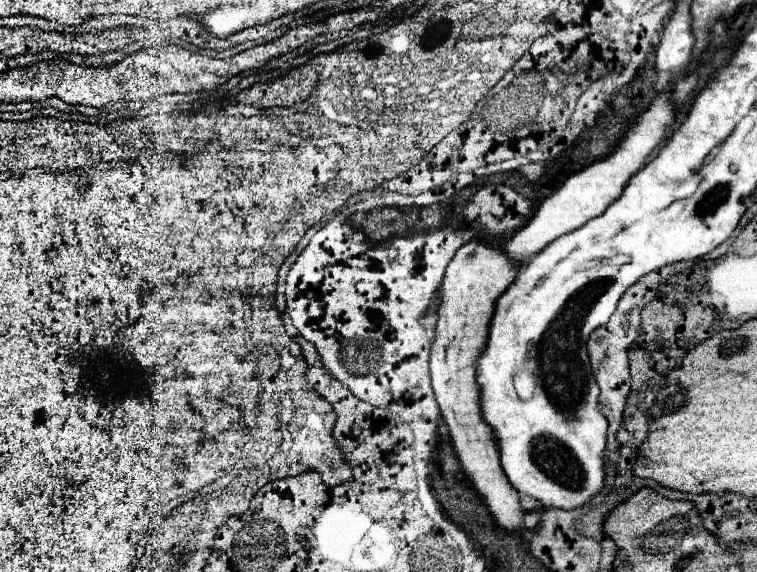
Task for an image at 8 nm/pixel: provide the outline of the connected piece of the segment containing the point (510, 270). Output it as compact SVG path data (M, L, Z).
M473 240L457 250L443 278L443 296L441 306L437 310L437 334L431 346L431 382L465 476L485 498L491 516L503 530L527 532L523 522L527 512L519 502L519 492L511 488L501 468L495 432L483 420L481 414L481 388L477 384L475 370L477 358L485 350L489 320L495 302L501 296L501 292L515 280L515 274L517 268L509 264L507 256L485 242Z

